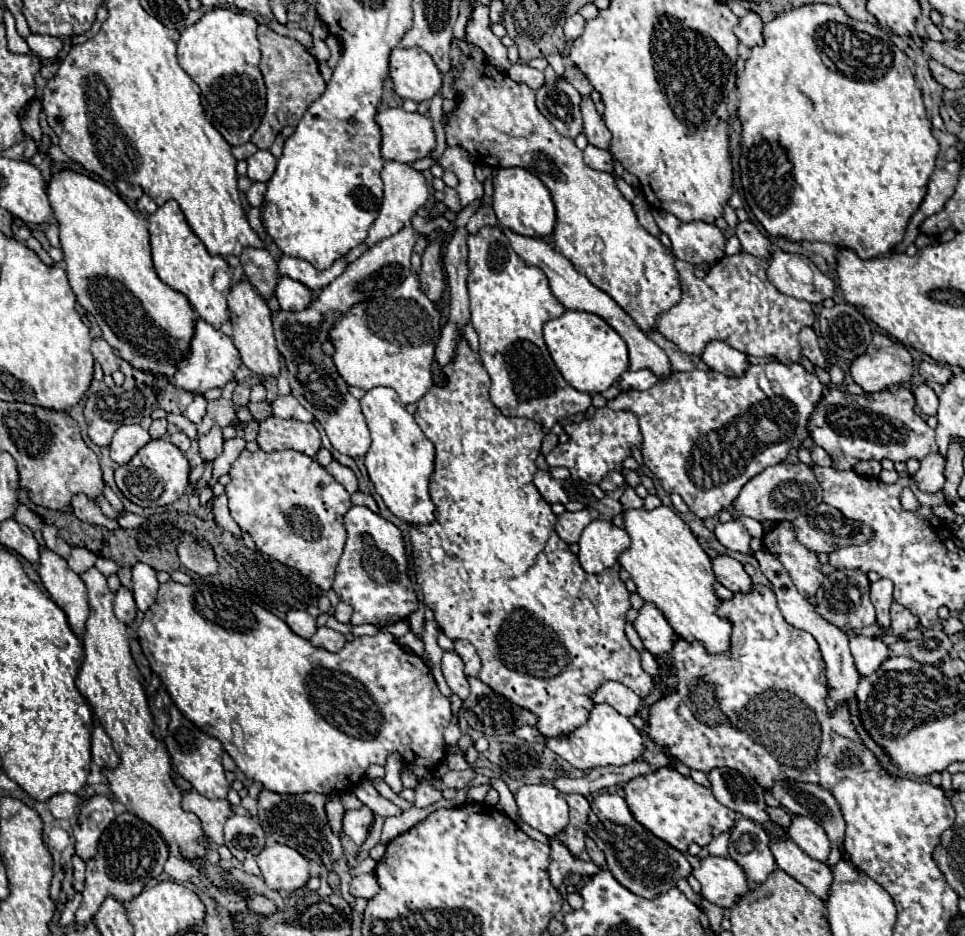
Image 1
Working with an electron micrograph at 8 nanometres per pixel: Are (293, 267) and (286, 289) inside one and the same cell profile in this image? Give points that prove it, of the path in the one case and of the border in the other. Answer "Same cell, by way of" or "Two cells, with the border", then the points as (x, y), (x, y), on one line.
Two cells, with the border (280, 277), (288, 276), (297, 282), (301, 282), (301, 284), (304, 284), (312, 291)

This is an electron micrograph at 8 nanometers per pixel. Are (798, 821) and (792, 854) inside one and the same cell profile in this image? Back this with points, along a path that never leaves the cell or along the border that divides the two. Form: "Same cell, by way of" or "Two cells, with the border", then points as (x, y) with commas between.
Two cells, with the border (788, 837), (791, 837), (791, 840), (807, 856), (810, 856), (813, 860), (827, 863)

